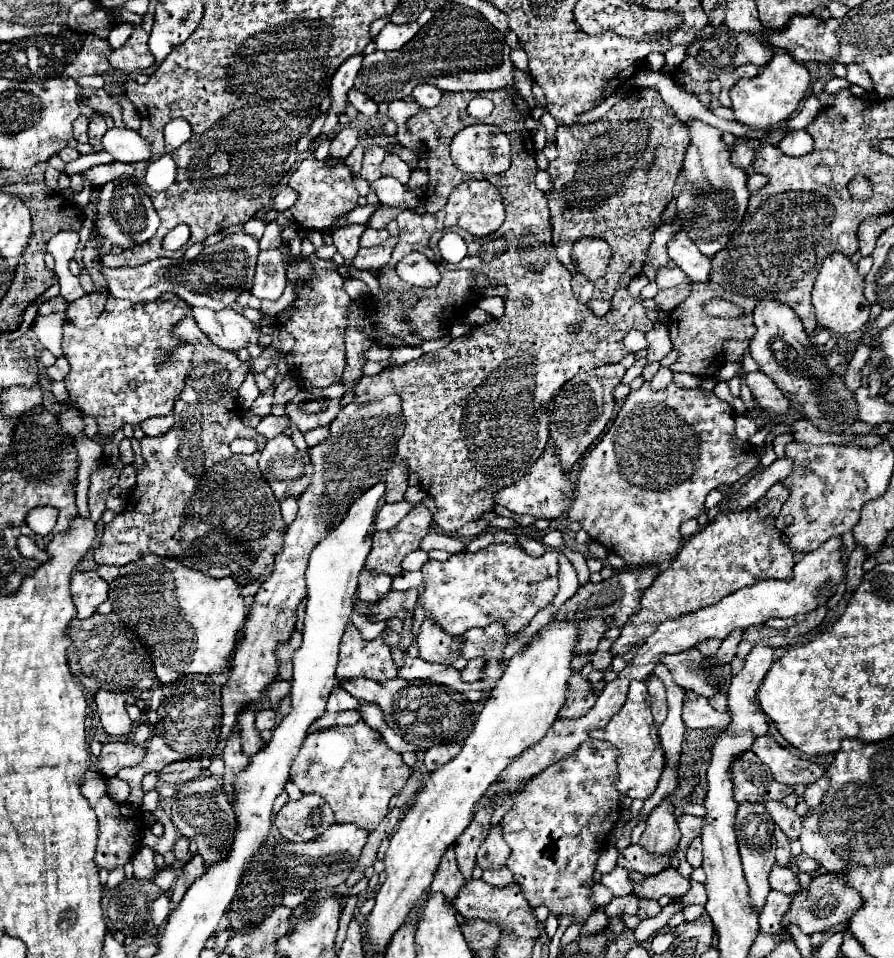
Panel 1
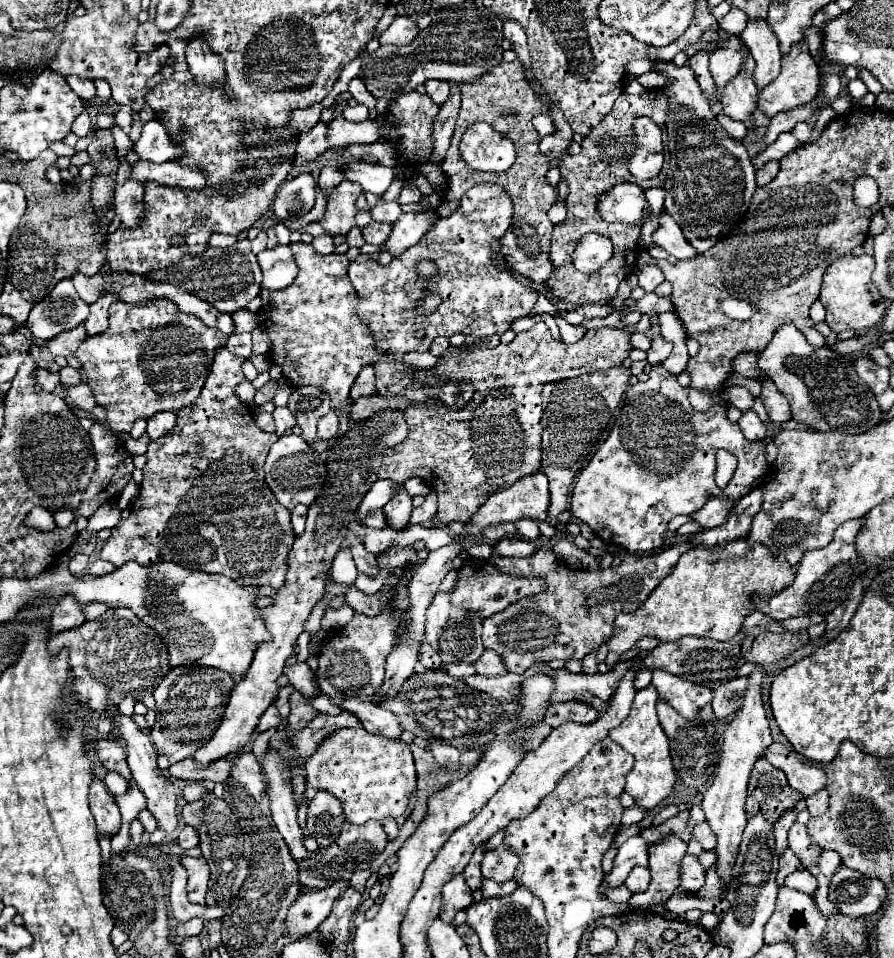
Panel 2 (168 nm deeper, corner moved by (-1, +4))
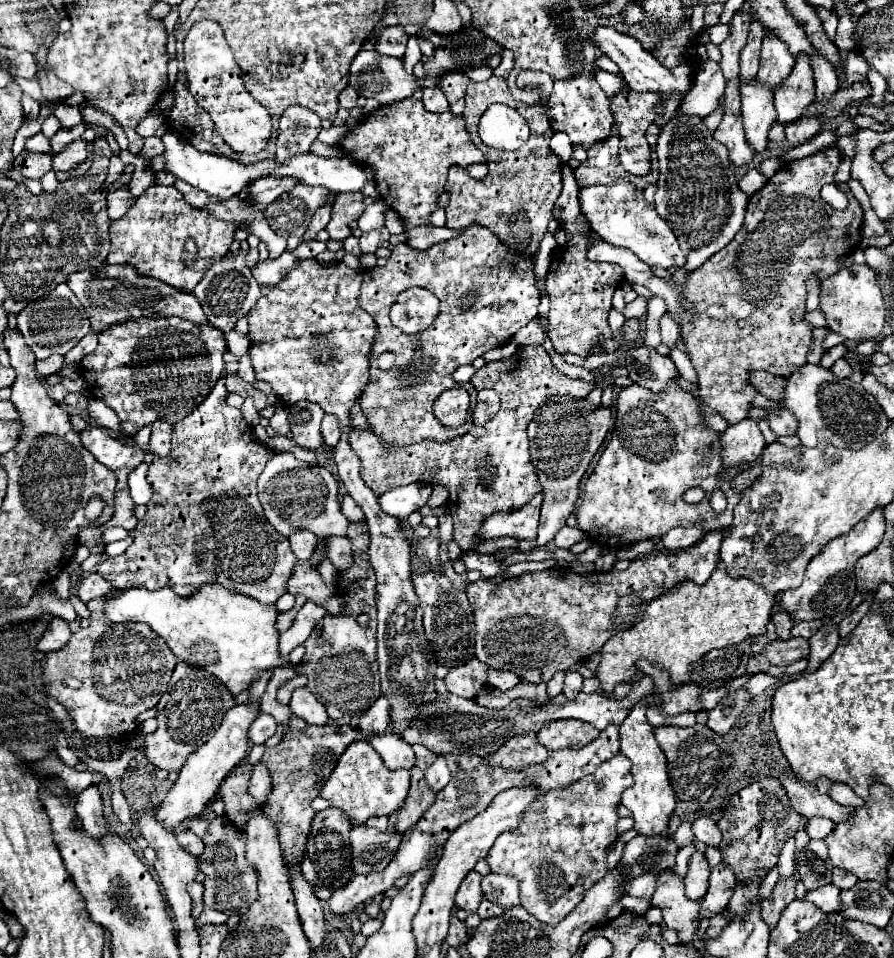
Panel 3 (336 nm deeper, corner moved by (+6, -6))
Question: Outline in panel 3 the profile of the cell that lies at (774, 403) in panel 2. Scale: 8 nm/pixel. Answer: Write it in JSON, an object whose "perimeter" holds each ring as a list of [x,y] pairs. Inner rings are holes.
{"perimeter":[[[770,409],[768,423],[776,435],[796,435],[798,421],[788,409]]]}

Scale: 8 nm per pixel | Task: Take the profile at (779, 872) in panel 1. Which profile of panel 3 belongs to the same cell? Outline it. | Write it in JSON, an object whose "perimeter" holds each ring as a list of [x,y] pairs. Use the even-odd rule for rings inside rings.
{"perimeter":[[[826,885],[822,889],[816,889],[814,893],[806,893],[806,899],[818,905],[822,911],[840,911],[842,909],[842,899],[840,899],[840,889],[836,885]]]}

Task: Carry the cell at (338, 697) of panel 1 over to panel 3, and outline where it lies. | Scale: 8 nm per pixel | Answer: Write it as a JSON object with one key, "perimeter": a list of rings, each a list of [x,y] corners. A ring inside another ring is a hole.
{"perimeter":[[[382,733],[380,737],[368,737],[366,741],[374,745],[374,749],[380,753],[388,769],[412,769],[416,765],[414,751],[402,737]]]}

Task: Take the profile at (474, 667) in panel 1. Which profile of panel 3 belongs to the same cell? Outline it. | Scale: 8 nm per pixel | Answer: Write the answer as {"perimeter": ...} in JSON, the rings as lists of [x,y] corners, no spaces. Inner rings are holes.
{"perimeter":[[[492,669],[492,671],[488,673],[488,683],[490,683],[492,687],[496,687],[496,689],[506,691],[506,689],[512,689],[512,687],[516,687],[518,683],[522,683],[522,679],[520,679],[516,673],[512,673],[512,671],[496,671],[496,669]]]}

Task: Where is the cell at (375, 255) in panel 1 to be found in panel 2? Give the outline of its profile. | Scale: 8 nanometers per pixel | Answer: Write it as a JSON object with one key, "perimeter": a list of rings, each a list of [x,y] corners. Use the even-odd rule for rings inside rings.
{"perimeter":[[[427,209],[427,211],[419,211],[419,213],[403,213],[401,219],[397,219],[397,223],[393,225],[389,239],[383,243],[383,247],[385,247],[383,251],[391,253],[393,257],[401,255],[403,251],[413,247],[425,235],[425,231],[433,225],[433,221],[437,217],[439,215],[435,213],[435,209]]]}

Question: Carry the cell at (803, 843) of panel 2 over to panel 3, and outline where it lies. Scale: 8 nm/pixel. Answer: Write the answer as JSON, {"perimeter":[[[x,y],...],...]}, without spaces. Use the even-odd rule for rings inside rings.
{"perimeter":[[[810,841],[798,855],[798,871],[808,891],[832,883],[834,865],[828,859],[828,847],[824,841]]]}

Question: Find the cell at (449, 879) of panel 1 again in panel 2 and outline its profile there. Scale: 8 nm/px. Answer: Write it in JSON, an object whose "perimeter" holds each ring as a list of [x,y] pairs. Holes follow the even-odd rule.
{"perimeter":[[[455,875],[451,881],[443,885],[443,899],[441,899],[441,919],[447,919],[447,923],[453,921],[455,911],[465,909],[473,903],[473,893],[467,887],[463,875]]]}

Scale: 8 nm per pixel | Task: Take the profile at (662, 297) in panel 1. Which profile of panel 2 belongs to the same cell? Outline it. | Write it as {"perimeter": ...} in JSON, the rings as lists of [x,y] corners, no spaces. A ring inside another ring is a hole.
{"perimeter":[[[645,293],[643,299],[639,299],[633,307],[635,311],[639,313],[647,313],[647,315],[661,315],[661,313],[667,313],[673,309],[673,303],[671,303],[671,297],[659,297],[655,293]]]}

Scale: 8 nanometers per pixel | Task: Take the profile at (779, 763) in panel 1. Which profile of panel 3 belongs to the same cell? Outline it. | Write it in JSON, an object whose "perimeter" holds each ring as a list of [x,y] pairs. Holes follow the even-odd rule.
{"perimeter":[[[780,773],[780,781],[782,781],[794,809],[808,819],[810,817],[826,817],[834,823],[842,823],[842,821],[848,821],[856,811],[854,807],[840,805],[840,803],[832,801],[828,795],[818,793],[814,783],[804,783],[804,781],[792,779],[786,773]]]}

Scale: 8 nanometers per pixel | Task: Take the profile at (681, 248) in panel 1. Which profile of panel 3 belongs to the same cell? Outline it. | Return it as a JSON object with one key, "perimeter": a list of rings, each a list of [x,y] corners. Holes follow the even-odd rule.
{"perimeter":[[[618,179],[612,185],[580,187],[578,201],[582,213],[590,221],[592,231],[606,243],[630,249],[632,253],[638,255],[640,261],[652,267],[670,269],[672,265],[682,267],[686,263],[686,255],[678,247],[678,239],[668,227],[668,223],[662,217],[658,217],[652,203],[644,201],[644,191],[634,183],[630,183],[628,179]]]}

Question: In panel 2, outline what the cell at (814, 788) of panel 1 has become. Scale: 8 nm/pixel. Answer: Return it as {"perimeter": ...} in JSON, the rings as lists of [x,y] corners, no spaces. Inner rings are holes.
{"perimeter":[[[825,789],[809,795],[807,797],[807,809],[809,809],[809,813],[811,815],[823,815],[827,811],[827,799],[829,799],[829,795],[827,795]]]}

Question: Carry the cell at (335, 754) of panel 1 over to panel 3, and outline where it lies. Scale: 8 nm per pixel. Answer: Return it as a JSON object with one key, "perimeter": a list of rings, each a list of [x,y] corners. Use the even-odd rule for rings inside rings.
{"perimeter":[[[354,741],[338,761],[330,779],[322,785],[322,797],[328,799],[334,807],[342,809],[350,817],[352,825],[362,825],[374,815],[390,817],[392,813],[396,813],[396,809],[400,809],[406,801],[408,789],[410,789],[408,769],[398,769],[398,771],[386,769],[382,757],[374,751],[370,743]]]}

